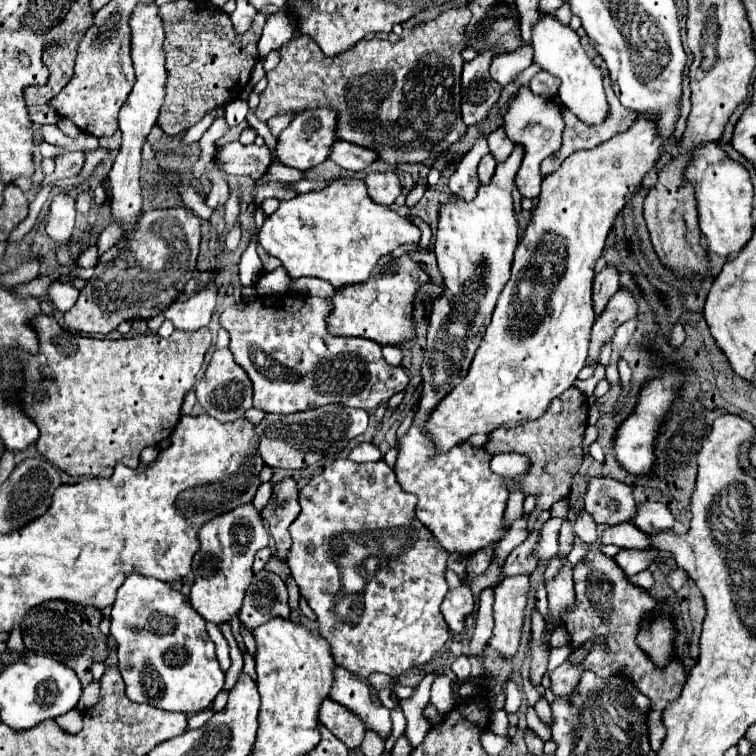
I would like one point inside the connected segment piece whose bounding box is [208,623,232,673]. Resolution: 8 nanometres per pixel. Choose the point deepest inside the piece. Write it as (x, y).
(221, 644)

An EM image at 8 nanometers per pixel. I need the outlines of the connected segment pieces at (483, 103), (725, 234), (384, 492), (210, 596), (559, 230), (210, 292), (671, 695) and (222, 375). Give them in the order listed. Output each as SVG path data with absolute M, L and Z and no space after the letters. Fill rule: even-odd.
M496 49L482 51L474 61L464 63L462 71L462 119L466 125L480 123L500 97L502 87L488 75L488 67Z
M716 143L696 149L696 155L686 169L686 179L694 183L694 189L696 189L700 229L706 237L706 249L712 251L714 255L730 259L730 257L736 257L742 251L742 247L746 247L746 243L752 239L754 189L752 189L748 171L740 163L728 157L724 159L724 155L726 153Z
M338 459L330 467L322 469L318 475L314 475L310 479L310 483L300 491L298 501L300 501L300 513L298 513L296 521L290 525L292 549L290 549L288 567L292 571L294 581L298 583L300 593L306 597L310 609L318 615L318 633L328 641L334 661L338 665L346 667L348 671L352 671L358 677L368 677L370 673L376 673L376 671L384 673L384 675L390 675L390 677L400 677L412 667L428 665L434 659L434 655L444 649L444 645L448 643L448 637L450 637L448 635L448 625L446 625L446 621L440 613L440 603L444 601L444 595L448 591L448 585L446 585L446 579L444 579L448 551L444 551L438 545L438 541L430 535L430 531L416 519L416 515L414 515L416 495L410 495L410 493L402 491L402 487L396 481L394 471L384 461L354 463L350 459ZM348 575L354 575L356 585L350 585Z
M254 505L238 507L218 519L206 523L200 531L200 551L194 557L192 571L196 581L190 591L190 603L198 615L214 625L230 623L242 609L242 599L248 585L252 583L252 563L256 551L268 547L268 531L262 525L260 515Z
M640 113L634 125L594 149L572 153L550 177L542 181L538 205L518 243L512 275L500 293L492 321L480 341L468 375L442 399L426 423L426 435L436 451L450 451L476 433L492 433L498 427L516 427L530 419L538 419L550 401L572 387L588 357L590 327L594 325L592 311L592 279L596 259L604 251L606 237L614 219L628 203L626 197L636 193L646 173L656 165L662 153L658 127L650 113Z
M210 283L204 291L198 291L186 303L174 301L170 307L166 307L164 315L180 331L188 331L188 333L198 331L200 327L206 327L210 323L212 311L216 307L216 299L218 299L216 287L214 283Z
M594 545L590 547L588 555L574 567L574 589L576 589L576 601L574 607L566 613L562 613L562 621L564 627L570 635L570 645L572 649L580 649L584 643L596 639L596 637L606 637L606 647L594 645L594 649L586 655L586 659L576 667L570 665L570 661L566 661L560 671L556 673L556 677L550 675L552 679L552 693L558 697L568 697L572 695L572 691L576 689L582 671L594 671L598 677L610 677L614 671L618 675L628 675L626 679L630 679L636 689L646 695L650 699L650 709L648 709L648 739L650 739L650 747L656 751L662 745L664 739L664 727L662 727L662 713L666 703L670 703L670 699L676 699L676 695L680 695L684 683L686 683L686 671L680 659L670 659L670 663L666 667L656 667L650 657L638 647L636 643L636 635L640 633L646 615L650 617L650 613L656 611L658 601L646 591L636 587L634 583L630 583L630 579L622 573L622 569L614 563L614 559L606 557L604 553L600 553Z
M220 349L220 351L214 351L202 381L196 385L196 397L204 407L204 411L214 419L236 421L236 419L242 419L246 409L252 407L252 381L248 379L246 371L238 363L234 363L234 357L230 355L230 351Z

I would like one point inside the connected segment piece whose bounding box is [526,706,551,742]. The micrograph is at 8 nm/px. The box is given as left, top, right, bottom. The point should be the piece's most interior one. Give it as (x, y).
(534, 723)

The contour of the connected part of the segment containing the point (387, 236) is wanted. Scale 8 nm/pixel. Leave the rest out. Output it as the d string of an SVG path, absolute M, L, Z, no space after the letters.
M354 177L282 201L276 213L264 221L258 235L258 243L272 257L280 259L290 279L320 277L334 289L366 283L382 255L392 253L398 245L418 241L420 229L408 219L402 219L394 209L370 201L366 185Z

